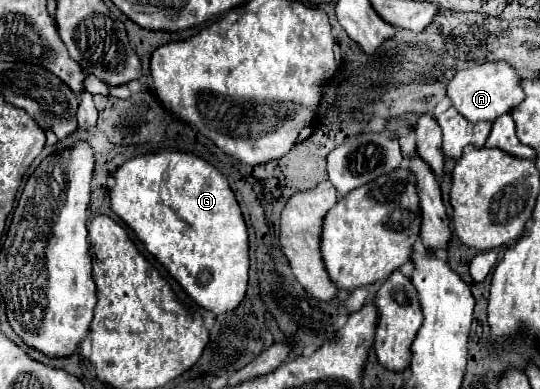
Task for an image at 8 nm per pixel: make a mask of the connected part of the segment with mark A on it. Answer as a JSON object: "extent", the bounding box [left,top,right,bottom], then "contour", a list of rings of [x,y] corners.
{"extent":[447,61,523,123],"contour":[[[495,61],[495,63],[483,63],[471,69],[459,71],[447,85],[447,97],[451,99],[453,107],[471,123],[479,121],[495,121],[499,115],[509,113],[519,101],[523,101],[523,91],[519,87],[519,77],[517,73],[509,67],[505,61]]]}

